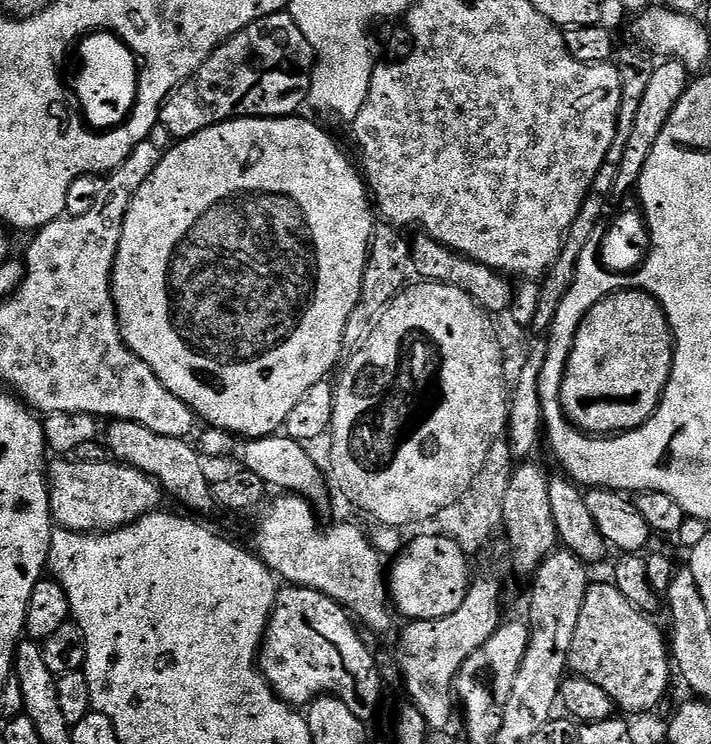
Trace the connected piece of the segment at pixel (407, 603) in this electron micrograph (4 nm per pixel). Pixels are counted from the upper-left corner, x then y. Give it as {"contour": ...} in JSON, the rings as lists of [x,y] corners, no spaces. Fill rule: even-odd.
{"contour":[[[448,537],[409,539],[403,551],[395,557],[392,577],[388,576],[386,580],[391,607],[397,613],[400,611],[408,622],[437,620],[454,614],[454,610],[462,606],[470,587],[468,562],[469,557]]]}

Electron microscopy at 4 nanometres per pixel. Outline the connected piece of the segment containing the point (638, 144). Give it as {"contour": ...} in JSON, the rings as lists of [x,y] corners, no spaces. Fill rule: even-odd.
{"contour":[[[671,58],[657,63],[652,68],[649,86],[647,86],[646,92],[642,94],[641,105],[638,106],[637,116],[630,124],[632,133],[629,134],[628,141],[624,144],[624,153],[620,156],[620,169],[615,169],[614,172],[615,191],[628,192],[631,188],[633,191],[637,187],[642,166],[652,149],[652,144],[660,133],[662,126],[668,121],[674,106],[680,100],[681,94],[684,92],[689,80],[690,73],[688,69],[683,64],[679,64]]]}

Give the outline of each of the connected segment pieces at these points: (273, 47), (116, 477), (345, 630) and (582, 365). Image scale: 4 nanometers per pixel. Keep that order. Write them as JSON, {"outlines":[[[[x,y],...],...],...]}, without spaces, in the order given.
{"outlines":[[[[287,11],[275,12],[266,18],[254,21],[254,23],[250,26],[246,26],[241,32],[234,34],[231,38],[224,41],[223,44],[216,47],[206,58],[204,65],[193,73],[193,75],[181,84],[180,87],[171,92],[168,99],[160,108],[159,123],[162,125],[162,128],[165,128],[165,130],[172,135],[172,138],[175,138],[176,140],[185,140],[194,134],[198,134],[202,130],[206,130],[210,126],[221,124],[227,120],[242,120],[245,116],[259,116],[261,118],[271,118],[273,116],[295,116],[301,111],[300,107],[305,107],[308,99],[308,91],[312,85],[313,63],[314,57],[312,55],[312,48],[306,42],[306,38],[302,34],[302,30],[298,30],[298,26],[294,22],[294,18]]],[[[68,458],[53,461],[49,468],[47,465],[46,475],[52,519],[59,527],[85,534],[111,532],[113,528],[124,528],[161,507],[160,485],[129,464],[113,462],[108,458],[88,460],[85,464],[71,464],[73,461]]],[[[281,587],[276,594],[276,605],[272,607],[268,629],[264,632],[258,653],[258,667],[264,679],[271,684],[272,691],[287,704],[307,706],[317,696],[331,694],[350,706],[350,714],[354,714],[354,718],[371,722],[380,708],[380,672],[372,665],[372,656],[355,627],[357,625],[344,605],[337,604],[329,596],[309,588]]],[[[625,290],[602,298],[582,318],[578,332],[567,349],[564,377],[559,377],[560,404],[573,428],[585,434],[610,436],[632,432],[652,416],[672,372],[674,341],[668,319],[653,296],[643,290]]]]}

